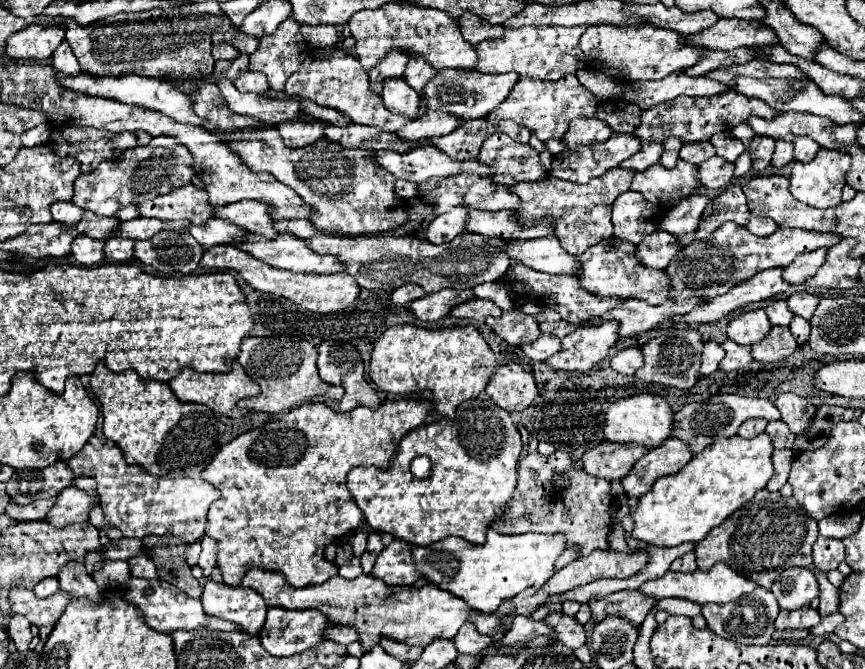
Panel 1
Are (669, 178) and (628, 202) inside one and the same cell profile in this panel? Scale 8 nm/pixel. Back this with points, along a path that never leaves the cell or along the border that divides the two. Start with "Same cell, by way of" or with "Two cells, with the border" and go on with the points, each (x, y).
Two cells, with the border (630, 190), (639, 192), (649, 203), (652, 203), (654, 206), (656, 206), (656, 208), (661, 210)

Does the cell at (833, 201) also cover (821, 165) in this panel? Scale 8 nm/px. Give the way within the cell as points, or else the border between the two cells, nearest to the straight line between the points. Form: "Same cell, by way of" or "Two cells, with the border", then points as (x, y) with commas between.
Same cell, by way of (821, 199)

